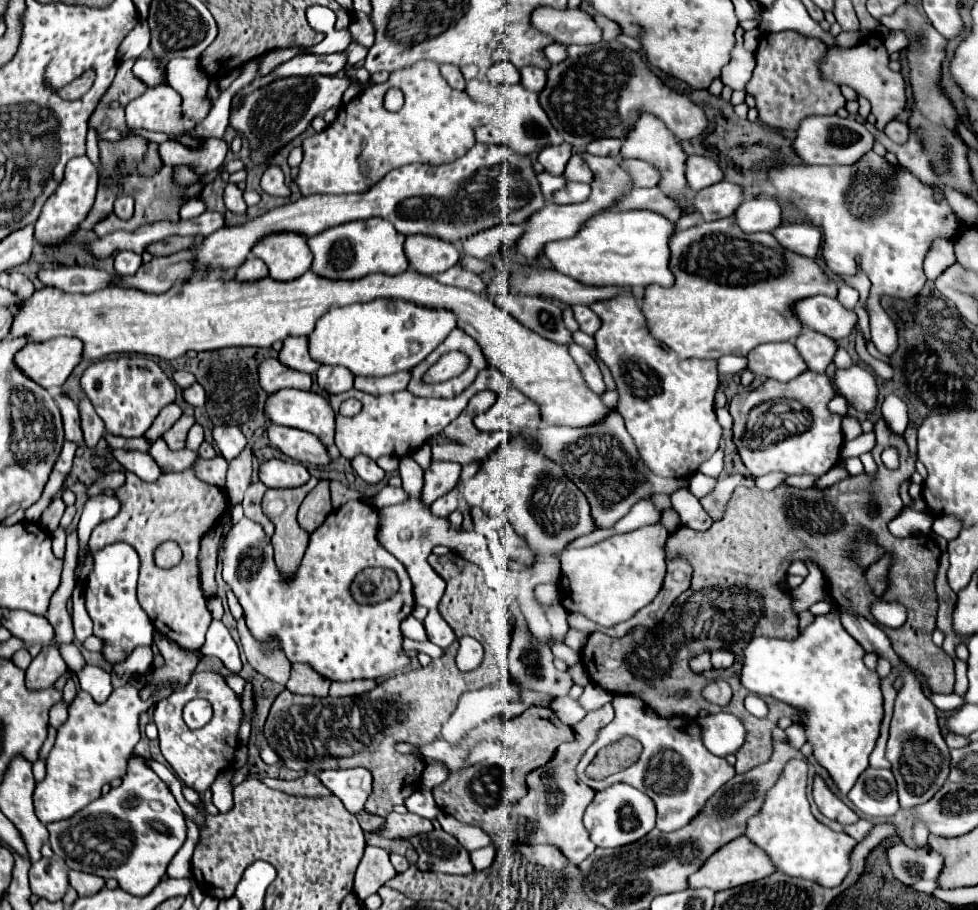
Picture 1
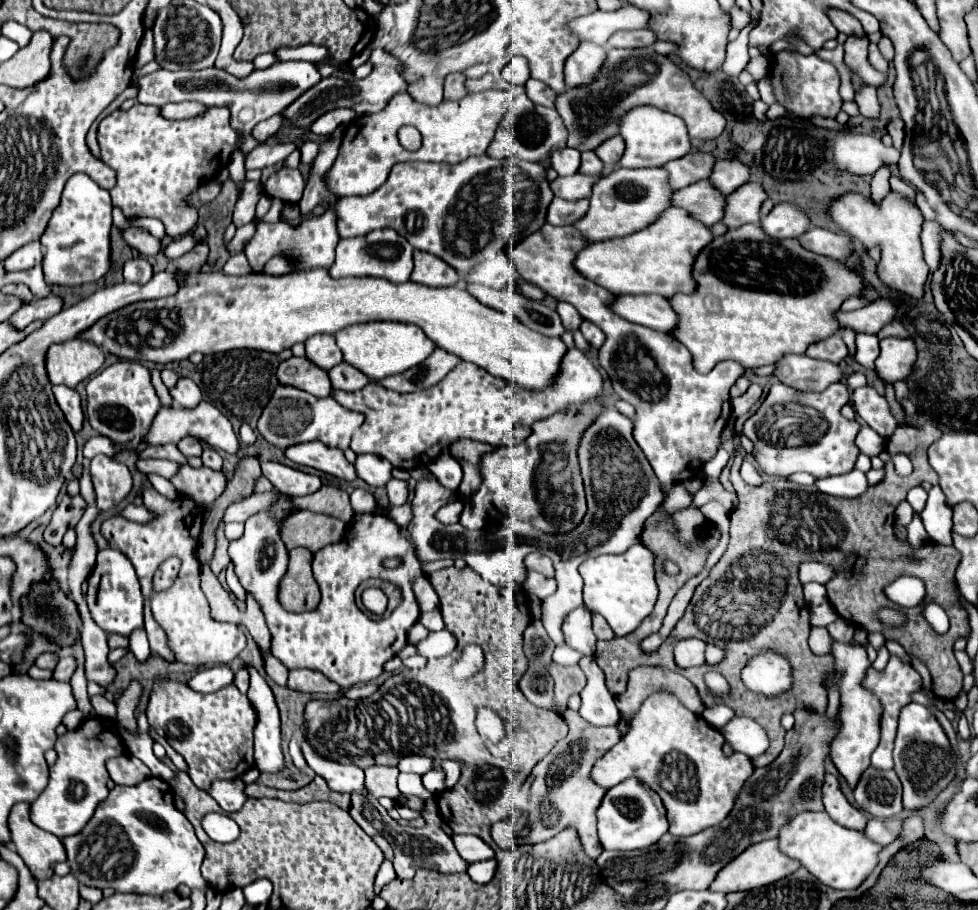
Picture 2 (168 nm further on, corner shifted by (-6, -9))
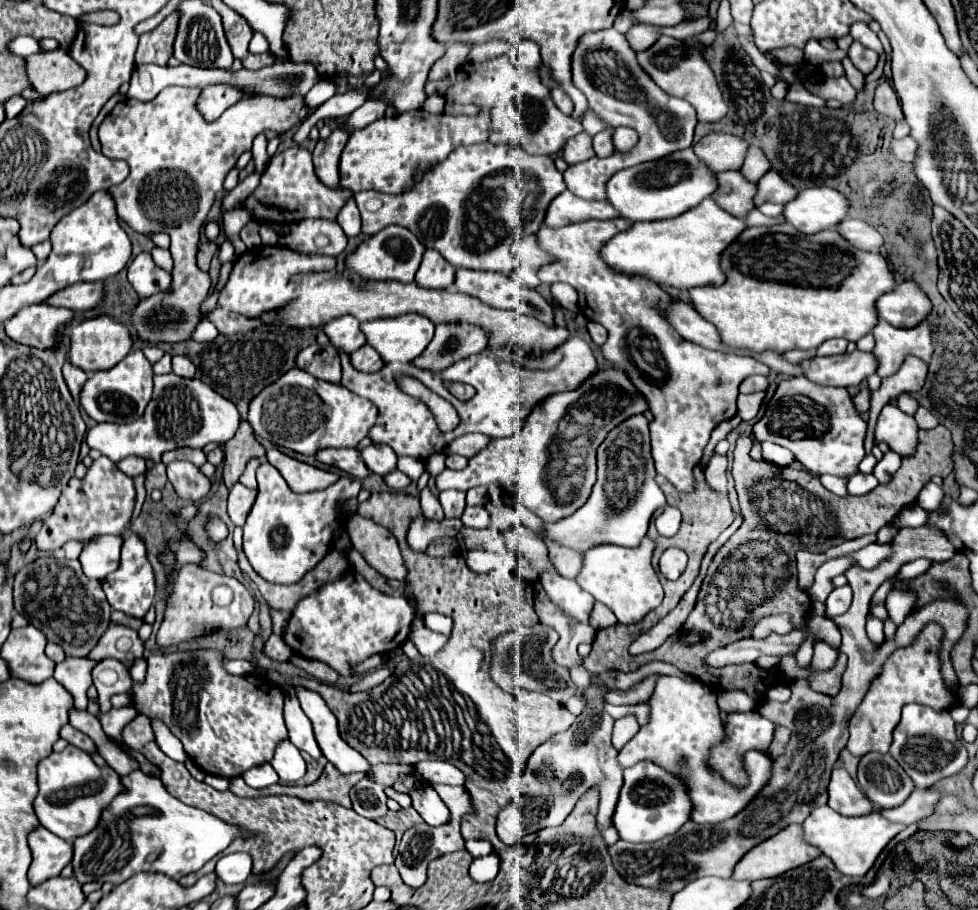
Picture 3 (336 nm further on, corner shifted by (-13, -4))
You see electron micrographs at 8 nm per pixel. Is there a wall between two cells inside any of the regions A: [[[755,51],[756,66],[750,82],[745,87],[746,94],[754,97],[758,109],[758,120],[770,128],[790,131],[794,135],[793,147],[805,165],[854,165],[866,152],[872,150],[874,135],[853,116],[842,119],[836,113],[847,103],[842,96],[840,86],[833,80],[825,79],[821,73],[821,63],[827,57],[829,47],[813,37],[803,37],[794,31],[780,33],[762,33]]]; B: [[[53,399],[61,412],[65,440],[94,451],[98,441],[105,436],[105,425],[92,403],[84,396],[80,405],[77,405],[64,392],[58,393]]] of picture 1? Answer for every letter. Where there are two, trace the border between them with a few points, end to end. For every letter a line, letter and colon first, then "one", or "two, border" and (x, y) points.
A: two, border (835, 114), (811, 115), (805, 118), (792, 133)
B: two, border (79, 405), (80, 428), (84, 445)

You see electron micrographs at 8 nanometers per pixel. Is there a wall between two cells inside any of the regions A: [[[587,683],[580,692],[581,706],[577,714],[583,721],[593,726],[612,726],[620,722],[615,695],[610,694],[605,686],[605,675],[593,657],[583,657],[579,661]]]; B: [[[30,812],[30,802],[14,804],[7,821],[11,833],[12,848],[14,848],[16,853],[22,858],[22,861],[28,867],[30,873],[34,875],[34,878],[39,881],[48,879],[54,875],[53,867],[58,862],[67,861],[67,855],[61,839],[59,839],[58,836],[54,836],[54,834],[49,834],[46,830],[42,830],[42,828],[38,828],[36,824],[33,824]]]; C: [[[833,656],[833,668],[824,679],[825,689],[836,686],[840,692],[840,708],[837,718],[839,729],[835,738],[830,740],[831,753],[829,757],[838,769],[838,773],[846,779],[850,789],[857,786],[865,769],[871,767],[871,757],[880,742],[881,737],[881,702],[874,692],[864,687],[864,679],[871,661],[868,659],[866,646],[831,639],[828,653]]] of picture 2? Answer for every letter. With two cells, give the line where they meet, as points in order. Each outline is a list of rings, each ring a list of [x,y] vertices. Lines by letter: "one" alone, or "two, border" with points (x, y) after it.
A: one
B: one
C: one

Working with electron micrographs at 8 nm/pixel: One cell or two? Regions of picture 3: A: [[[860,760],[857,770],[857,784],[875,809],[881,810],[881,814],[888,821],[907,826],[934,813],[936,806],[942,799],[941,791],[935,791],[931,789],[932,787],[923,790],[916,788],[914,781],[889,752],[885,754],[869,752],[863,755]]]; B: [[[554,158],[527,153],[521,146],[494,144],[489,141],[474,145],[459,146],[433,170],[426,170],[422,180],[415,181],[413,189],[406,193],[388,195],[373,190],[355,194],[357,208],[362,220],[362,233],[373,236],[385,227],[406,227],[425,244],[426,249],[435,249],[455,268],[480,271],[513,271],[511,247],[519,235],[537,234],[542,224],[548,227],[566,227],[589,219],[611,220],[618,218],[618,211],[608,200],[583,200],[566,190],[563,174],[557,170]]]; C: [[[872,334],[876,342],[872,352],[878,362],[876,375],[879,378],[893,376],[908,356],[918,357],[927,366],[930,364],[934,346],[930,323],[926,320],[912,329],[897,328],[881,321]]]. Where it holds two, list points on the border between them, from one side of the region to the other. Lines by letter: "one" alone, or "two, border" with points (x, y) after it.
A: two, border (916, 788), (897, 806), (881, 810)
B: two, border (566, 190), (563, 190), (546, 207), (542, 218), (543, 223)
C: one

